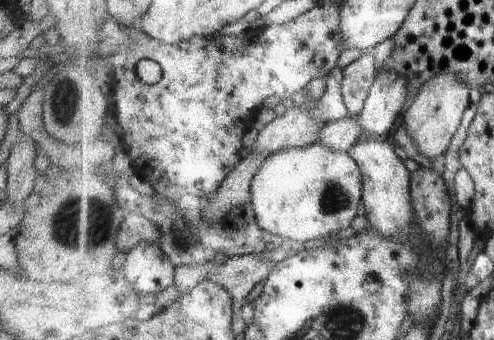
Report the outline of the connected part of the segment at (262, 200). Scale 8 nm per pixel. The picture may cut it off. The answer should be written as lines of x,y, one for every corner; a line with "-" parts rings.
315,143
275,153
253,183
253,206
259,226
285,240
312,242
351,228
360,212
365,179
359,162
348,152

